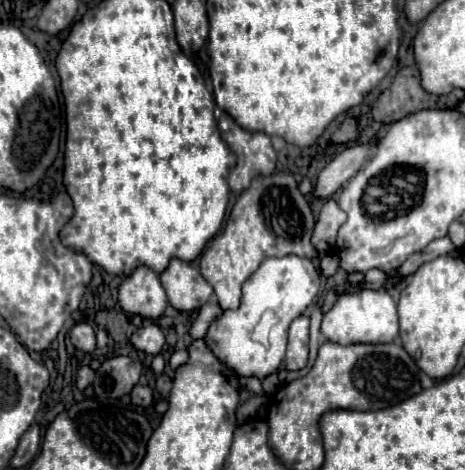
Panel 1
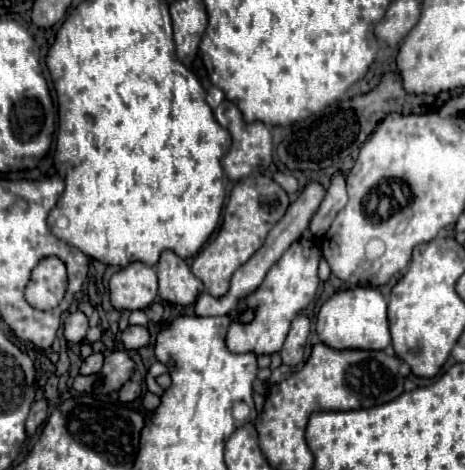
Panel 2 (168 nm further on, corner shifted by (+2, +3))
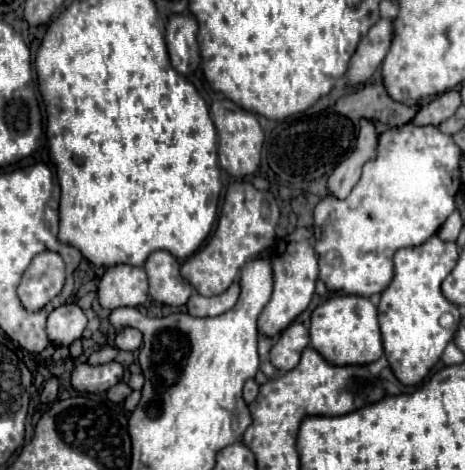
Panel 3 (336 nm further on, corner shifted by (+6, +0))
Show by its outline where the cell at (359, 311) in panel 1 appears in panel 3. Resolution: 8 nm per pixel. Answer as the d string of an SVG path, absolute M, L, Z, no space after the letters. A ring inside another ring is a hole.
M338 295L328 299L312 313L310 343L332 365L364 365L378 361L384 349L376 307L362 295Z

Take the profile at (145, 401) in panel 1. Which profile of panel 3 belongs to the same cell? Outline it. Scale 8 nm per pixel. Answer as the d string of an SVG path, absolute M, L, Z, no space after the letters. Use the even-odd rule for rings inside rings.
M120 381L118 385L114 385L114 387L108 389L108 399L110 399L112 403L122 403L130 393L132 393L132 389L130 389L124 381Z

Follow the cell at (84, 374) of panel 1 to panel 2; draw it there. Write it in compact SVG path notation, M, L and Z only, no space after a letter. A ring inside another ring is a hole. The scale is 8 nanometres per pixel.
M100 352L90 354L90 356L82 362L82 366L80 366L80 374L96 374L96 372L102 368L102 362L104 362L104 354L100 354Z

